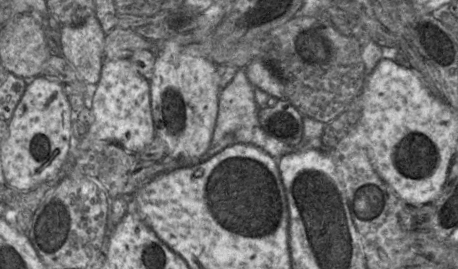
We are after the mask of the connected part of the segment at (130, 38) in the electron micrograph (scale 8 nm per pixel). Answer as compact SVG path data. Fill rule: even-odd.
M115 27L106 34L104 42L104 61L130 58L138 50L157 52L160 42L151 42L132 30Z

